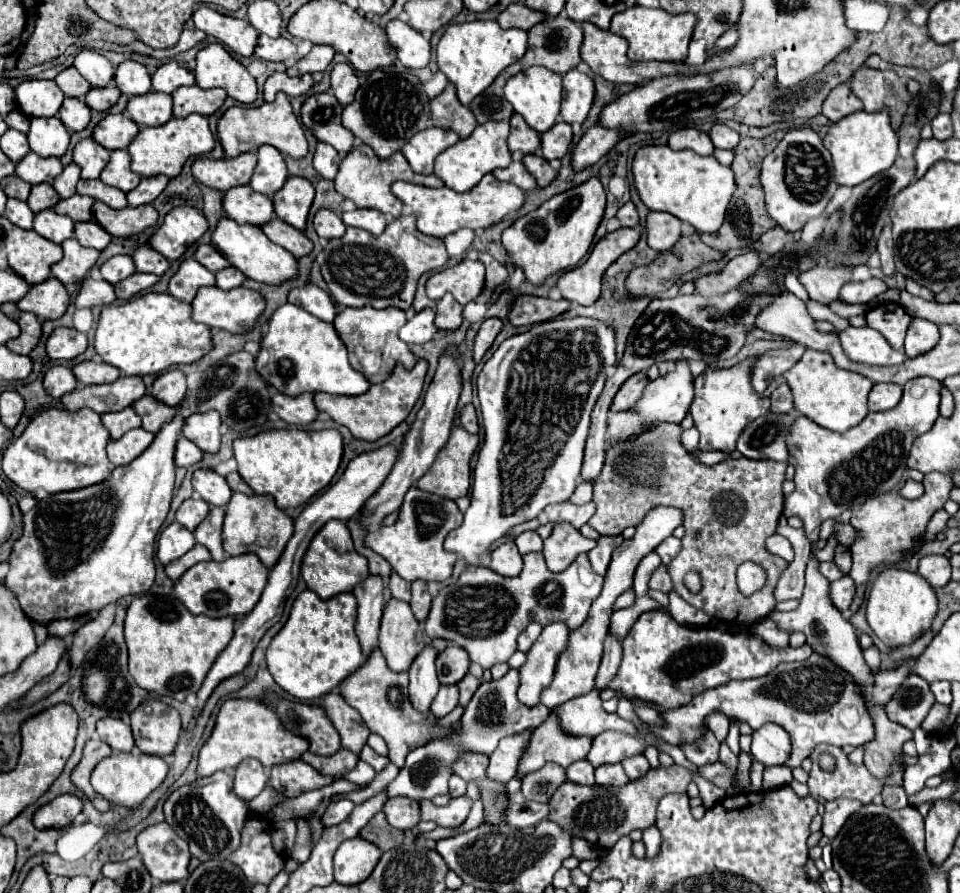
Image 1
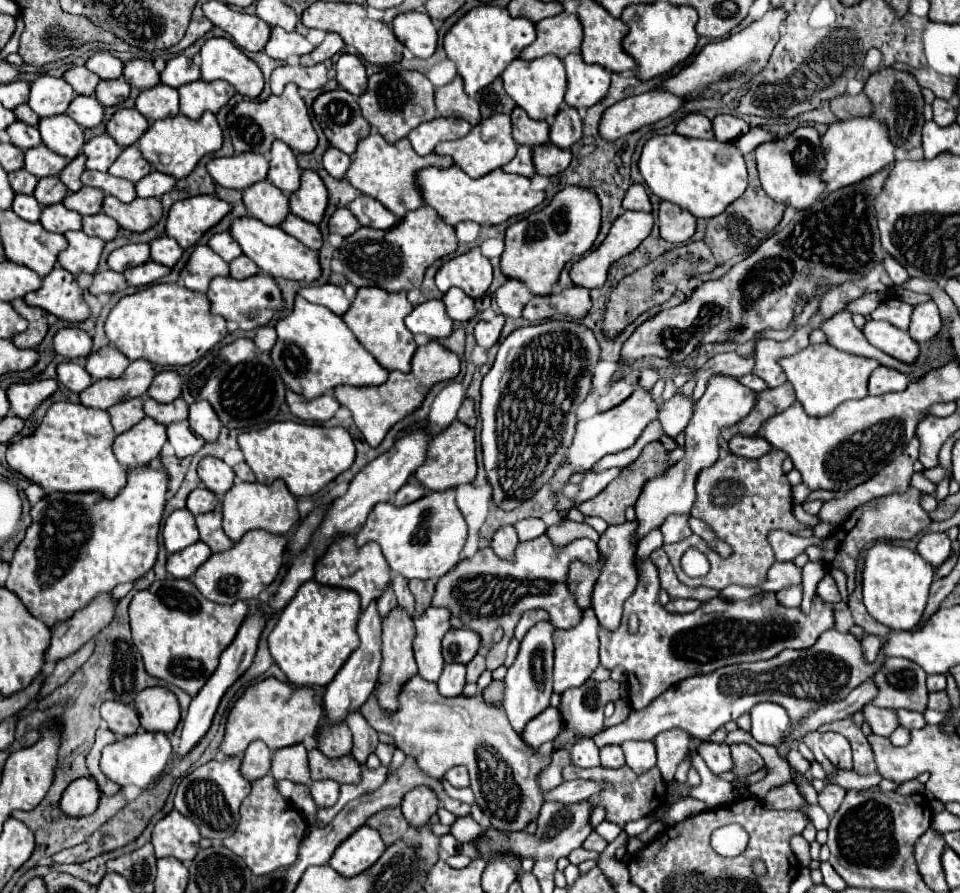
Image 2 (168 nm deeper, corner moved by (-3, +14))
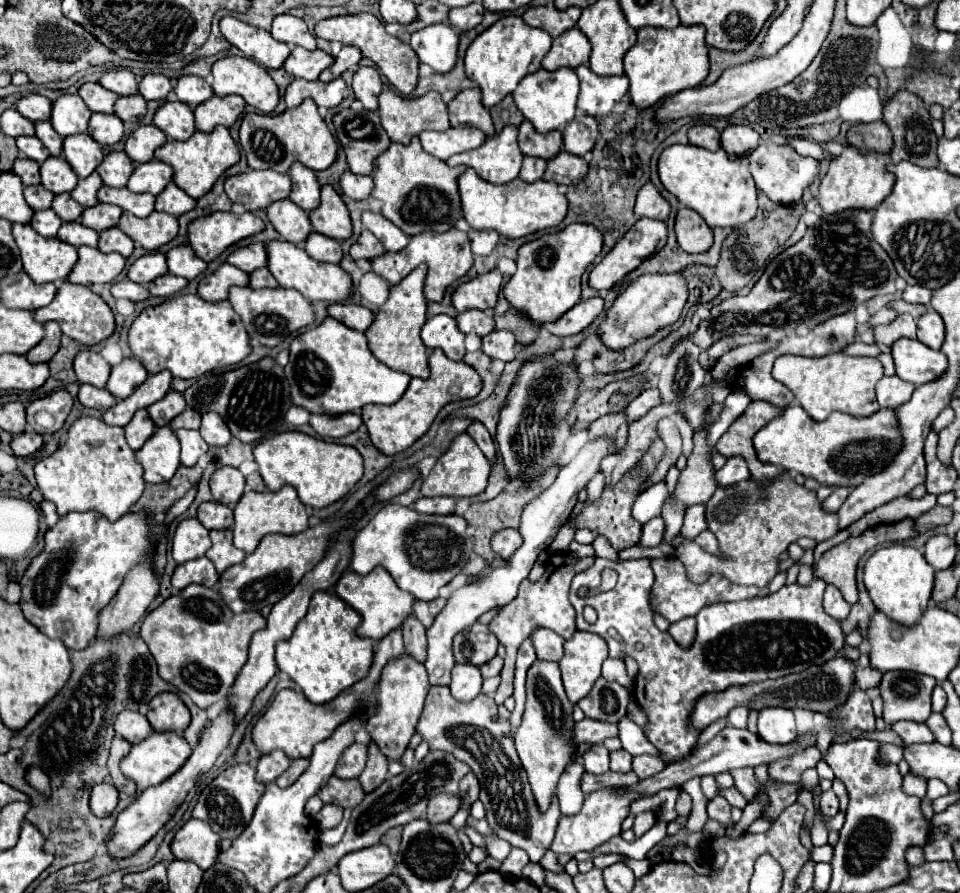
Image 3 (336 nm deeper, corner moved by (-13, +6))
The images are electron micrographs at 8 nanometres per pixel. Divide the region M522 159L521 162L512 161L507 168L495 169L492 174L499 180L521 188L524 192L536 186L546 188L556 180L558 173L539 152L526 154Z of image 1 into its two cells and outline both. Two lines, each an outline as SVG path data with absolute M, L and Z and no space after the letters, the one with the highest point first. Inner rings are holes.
M539 152L531 155L526 154L522 159L523 165L534 176L536 183L541 188L546 188L556 180L558 173L549 166L549 161L545 160Z
M512 161L507 168L495 169L492 174L499 180L521 188L524 192L538 186L534 176L530 174L527 168L525 168L525 165L523 165L523 161Z

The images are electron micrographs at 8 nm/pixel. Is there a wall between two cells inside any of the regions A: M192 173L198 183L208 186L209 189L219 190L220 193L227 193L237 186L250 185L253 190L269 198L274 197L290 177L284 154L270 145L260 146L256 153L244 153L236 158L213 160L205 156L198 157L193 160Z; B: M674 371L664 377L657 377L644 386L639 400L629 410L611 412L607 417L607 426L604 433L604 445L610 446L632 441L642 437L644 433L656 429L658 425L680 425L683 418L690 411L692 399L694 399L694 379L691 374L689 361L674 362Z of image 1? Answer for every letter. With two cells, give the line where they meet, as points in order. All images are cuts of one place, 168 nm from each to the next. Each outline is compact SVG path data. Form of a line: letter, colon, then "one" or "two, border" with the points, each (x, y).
A: two, border (256, 153), (257, 162), (250, 177), (250, 184)
B: one

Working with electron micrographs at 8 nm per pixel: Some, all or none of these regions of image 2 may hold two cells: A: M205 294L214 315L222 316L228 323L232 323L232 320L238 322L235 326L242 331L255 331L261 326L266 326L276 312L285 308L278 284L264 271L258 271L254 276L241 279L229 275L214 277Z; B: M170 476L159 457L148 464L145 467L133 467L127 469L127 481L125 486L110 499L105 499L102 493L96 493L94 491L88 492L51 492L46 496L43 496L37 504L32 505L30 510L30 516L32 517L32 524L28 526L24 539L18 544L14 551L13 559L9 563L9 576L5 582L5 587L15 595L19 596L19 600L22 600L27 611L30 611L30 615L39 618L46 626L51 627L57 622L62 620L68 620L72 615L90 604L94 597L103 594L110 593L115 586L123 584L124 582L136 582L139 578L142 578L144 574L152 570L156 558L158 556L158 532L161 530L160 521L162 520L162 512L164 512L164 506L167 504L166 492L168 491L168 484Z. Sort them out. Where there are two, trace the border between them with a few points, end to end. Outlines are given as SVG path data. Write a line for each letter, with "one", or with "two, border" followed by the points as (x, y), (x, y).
A: one
B: one

